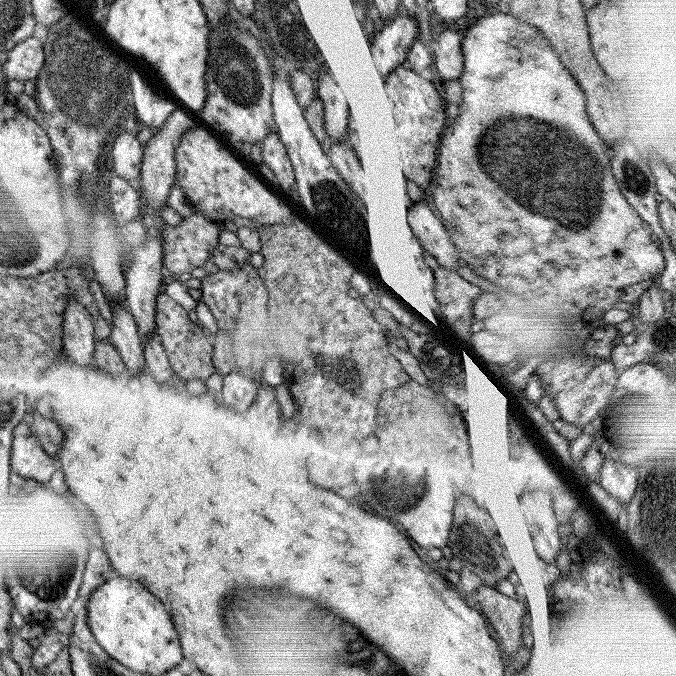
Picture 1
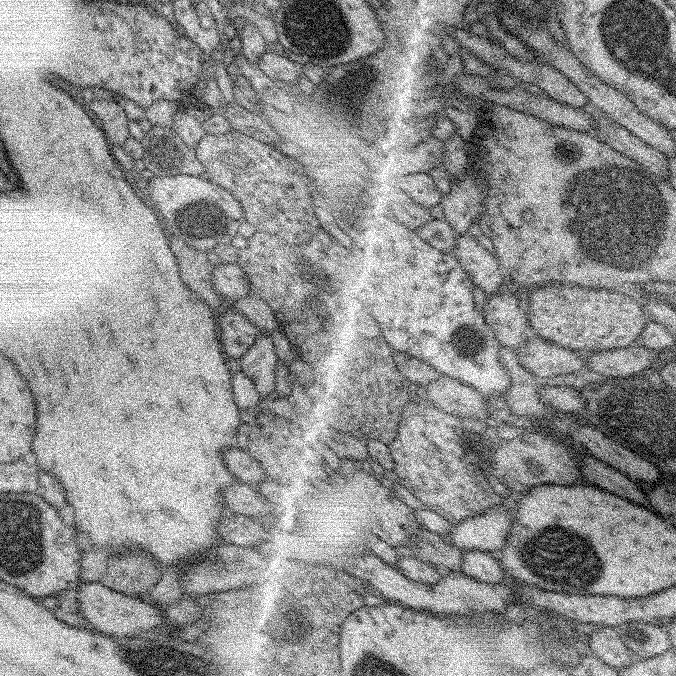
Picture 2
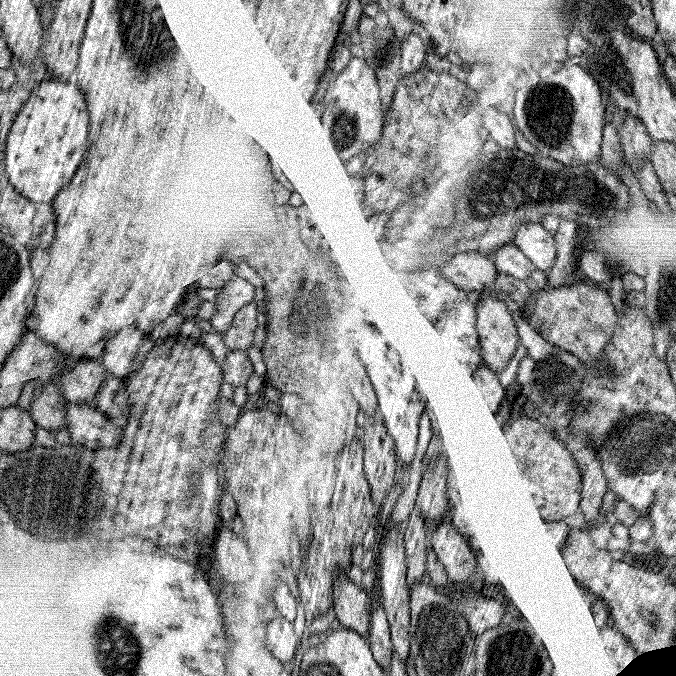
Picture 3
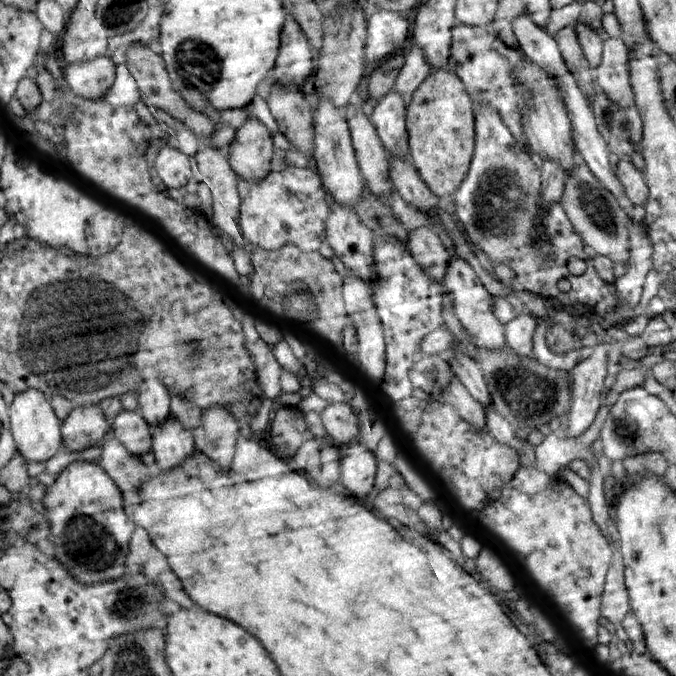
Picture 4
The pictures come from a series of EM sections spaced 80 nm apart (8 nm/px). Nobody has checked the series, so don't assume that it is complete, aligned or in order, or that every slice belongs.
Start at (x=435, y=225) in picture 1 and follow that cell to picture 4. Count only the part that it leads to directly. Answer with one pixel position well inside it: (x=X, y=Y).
(x=473, y=307)

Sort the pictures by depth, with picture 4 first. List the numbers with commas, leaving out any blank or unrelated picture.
4, 3, 2, 1

